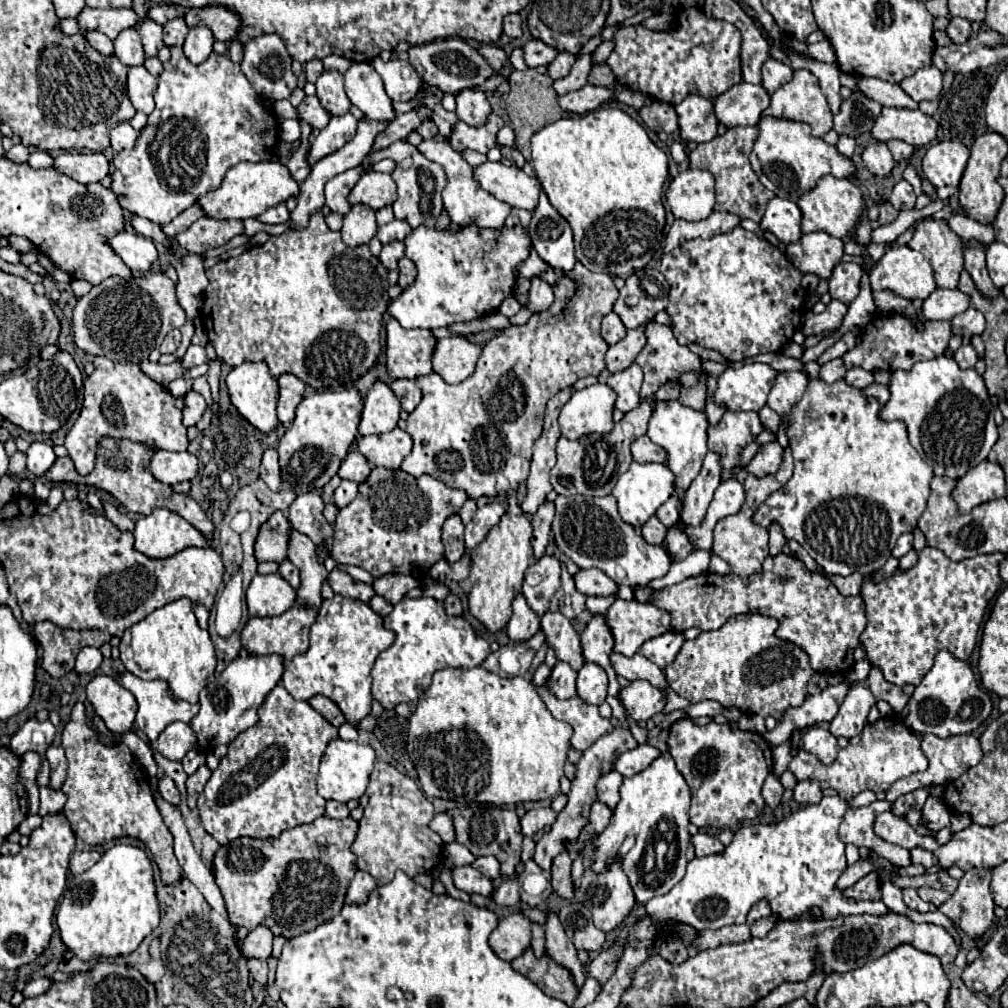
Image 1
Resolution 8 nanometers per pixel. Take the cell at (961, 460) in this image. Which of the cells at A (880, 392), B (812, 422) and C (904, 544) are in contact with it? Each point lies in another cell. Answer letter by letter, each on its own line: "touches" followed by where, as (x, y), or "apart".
A: touches (889, 395)
B: touches (908, 439)
C: apart

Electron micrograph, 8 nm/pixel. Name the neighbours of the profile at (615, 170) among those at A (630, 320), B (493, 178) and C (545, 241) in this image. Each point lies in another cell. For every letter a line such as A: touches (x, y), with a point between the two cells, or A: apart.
A: touches (637, 270)
B: touches (539, 181)
C: touches (565, 219)

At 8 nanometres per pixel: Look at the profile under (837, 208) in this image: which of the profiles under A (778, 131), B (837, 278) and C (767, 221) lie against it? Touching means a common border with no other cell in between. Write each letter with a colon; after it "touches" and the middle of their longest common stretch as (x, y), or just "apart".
A: touches (816, 183)
B: apart
C: touches (801, 218)

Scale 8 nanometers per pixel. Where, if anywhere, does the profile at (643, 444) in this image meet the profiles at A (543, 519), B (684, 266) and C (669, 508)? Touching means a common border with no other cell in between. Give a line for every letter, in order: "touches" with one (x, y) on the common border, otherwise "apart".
A: apart
B: apart
C: apart

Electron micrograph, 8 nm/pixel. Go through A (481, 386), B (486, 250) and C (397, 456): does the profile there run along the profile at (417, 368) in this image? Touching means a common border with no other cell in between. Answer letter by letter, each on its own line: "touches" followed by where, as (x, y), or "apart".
A: touches (422, 375)
B: touches (409, 328)
C: apart

